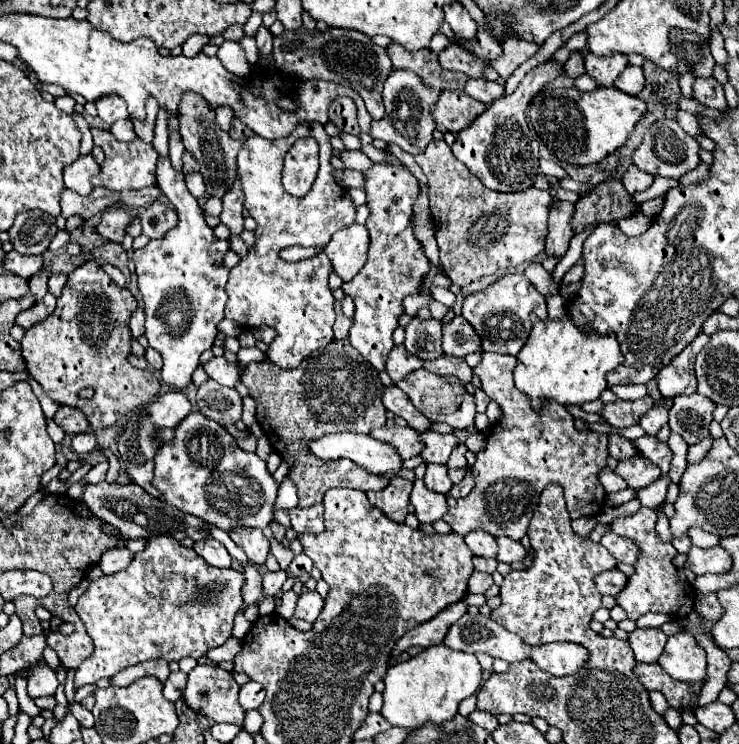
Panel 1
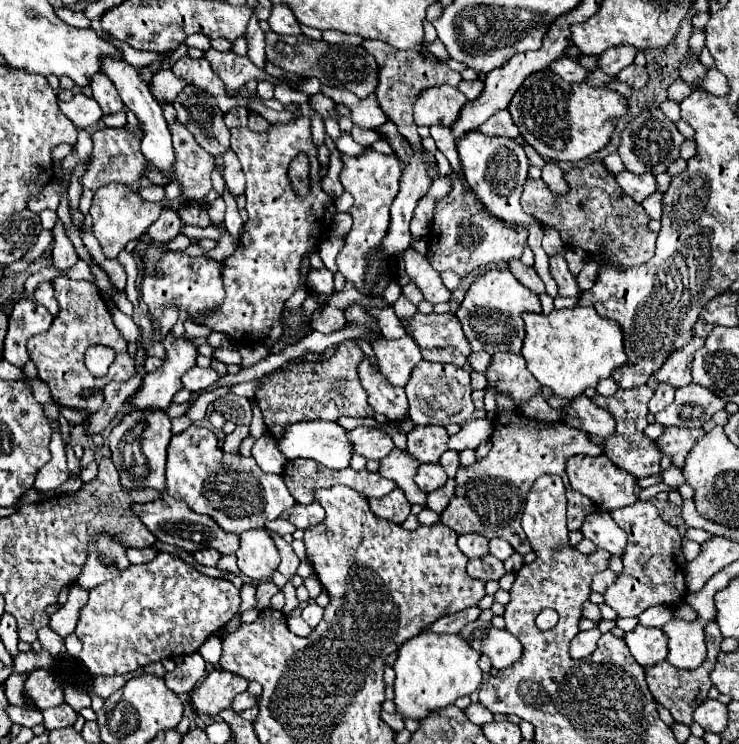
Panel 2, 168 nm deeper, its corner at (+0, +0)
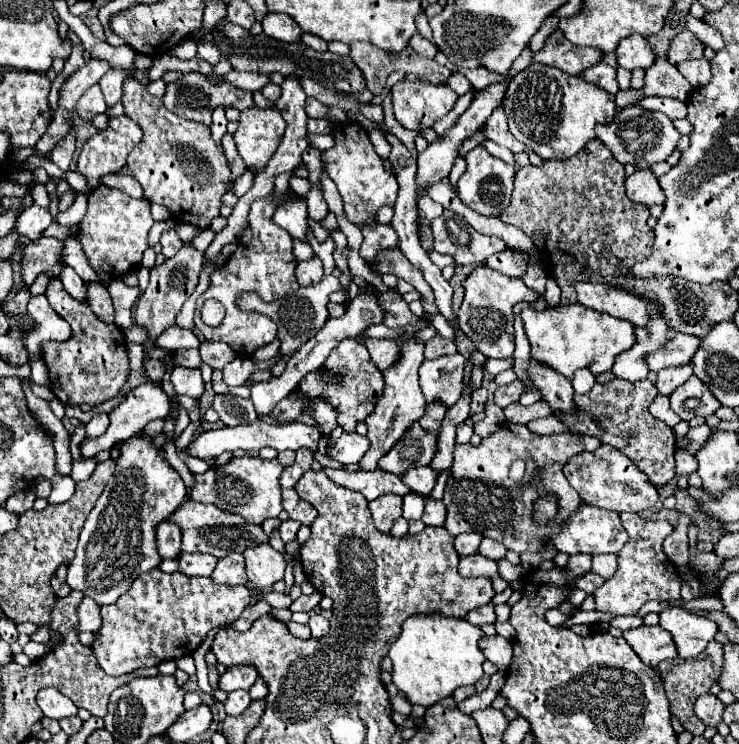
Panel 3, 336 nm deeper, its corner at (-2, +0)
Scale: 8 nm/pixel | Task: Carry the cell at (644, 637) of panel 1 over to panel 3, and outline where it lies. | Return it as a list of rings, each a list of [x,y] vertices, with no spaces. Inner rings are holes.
[[[642,625],[638,629],[628,629],[624,631],[624,639],[630,643],[640,661],[648,667],[656,667],[660,661],[676,657],[674,641],[660,625]]]

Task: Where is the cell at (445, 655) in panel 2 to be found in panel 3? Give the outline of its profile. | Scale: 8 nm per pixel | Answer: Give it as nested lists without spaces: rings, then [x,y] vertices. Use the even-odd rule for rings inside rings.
[[[414,615],[402,625],[402,635],[390,647],[388,657],[394,663],[392,681],[406,695],[408,703],[430,707],[450,697],[458,687],[476,685],[482,677],[484,655],[478,649],[482,629],[464,621],[442,615]]]

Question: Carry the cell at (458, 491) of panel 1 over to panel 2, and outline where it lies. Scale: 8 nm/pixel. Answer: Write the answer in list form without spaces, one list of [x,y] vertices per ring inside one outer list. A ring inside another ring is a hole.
[[[448,479],[448,481],[444,483],[444,487],[428,493],[426,509],[430,509],[430,511],[434,511],[434,513],[440,515],[440,513],[448,507],[448,503],[450,503],[452,497],[454,497],[454,479]]]

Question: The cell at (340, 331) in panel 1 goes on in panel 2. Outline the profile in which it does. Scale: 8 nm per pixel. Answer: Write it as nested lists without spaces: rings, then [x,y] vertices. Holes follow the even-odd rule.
[[[322,305],[312,313],[312,327],[320,333],[340,331],[344,325],[346,325],[344,311],[340,311],[334,305]]]

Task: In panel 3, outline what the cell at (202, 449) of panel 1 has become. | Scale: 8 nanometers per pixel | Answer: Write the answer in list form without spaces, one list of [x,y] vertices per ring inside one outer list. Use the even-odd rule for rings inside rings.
[[[232,457],[226,465],[214,465],[206,473],[194,473],[194,485],[188,497],[200,503],[212,503],[222,511],[236,513],[250,525],[260,525],[268,517],[278,517],[282,507],[282,487],[278,483],[282,465],[278,459],[264,461],[260,457]]]

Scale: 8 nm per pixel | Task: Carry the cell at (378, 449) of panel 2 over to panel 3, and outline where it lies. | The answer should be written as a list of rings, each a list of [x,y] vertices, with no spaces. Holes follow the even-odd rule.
[[[352,431],[352,433],[342,433],[342,437],[334,443],[334,447],[328,449],[328,455],[340,461],[342,465],[350,465],[350,463],[358,463],[368,449],[370,449],[368,437]]]

